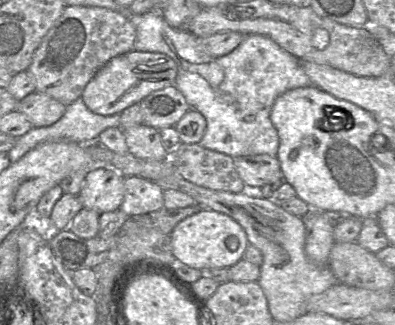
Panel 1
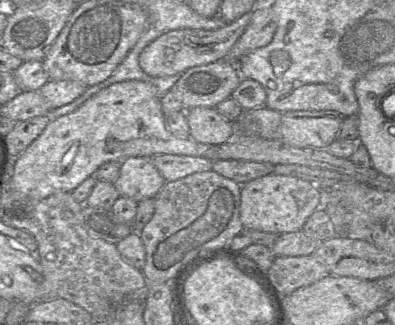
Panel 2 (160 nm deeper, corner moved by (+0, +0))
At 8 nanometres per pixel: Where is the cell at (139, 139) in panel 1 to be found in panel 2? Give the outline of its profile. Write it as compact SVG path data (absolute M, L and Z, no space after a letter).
M129 157L121 163L114 185L120 196L140 202L155 197L165 183L150 157Z

